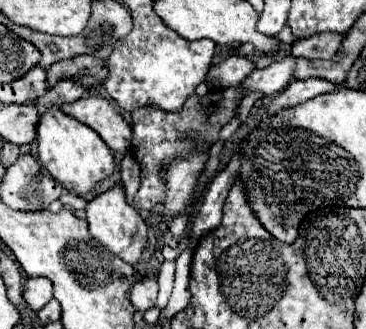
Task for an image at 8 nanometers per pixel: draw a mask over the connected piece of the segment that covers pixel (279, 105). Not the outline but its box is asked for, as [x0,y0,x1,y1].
[267,79,335,115]

